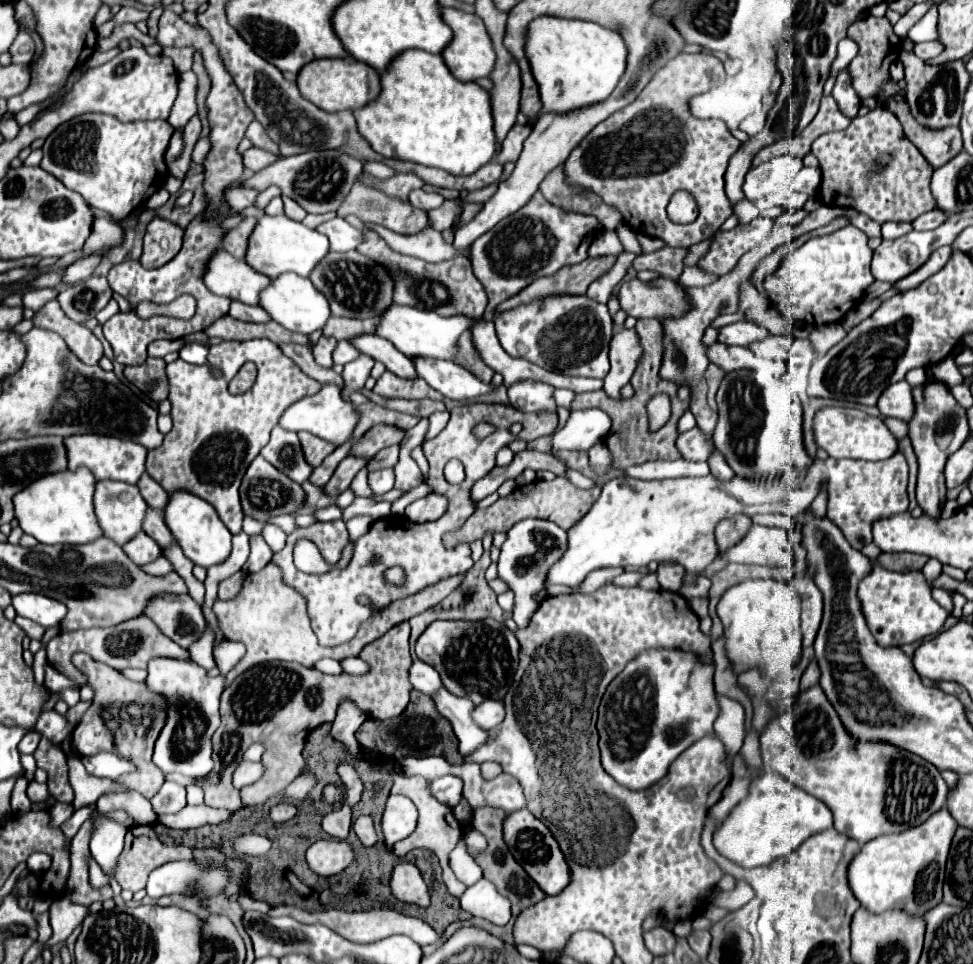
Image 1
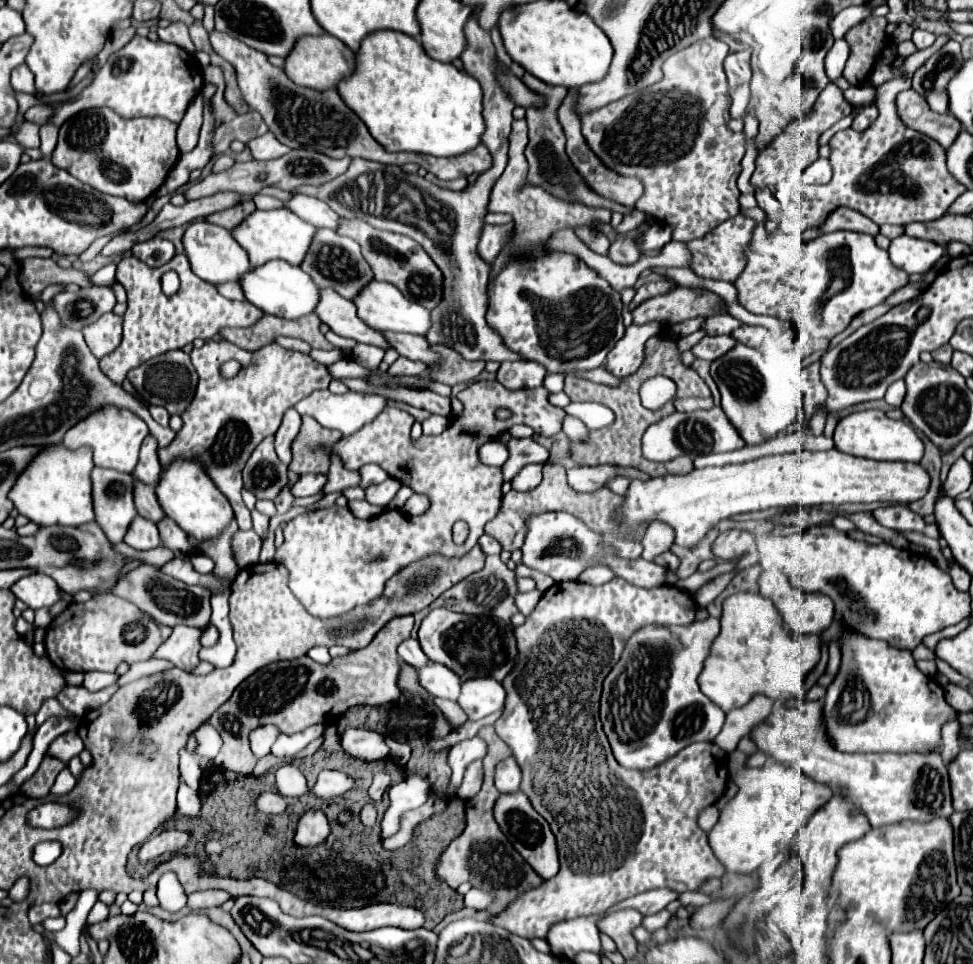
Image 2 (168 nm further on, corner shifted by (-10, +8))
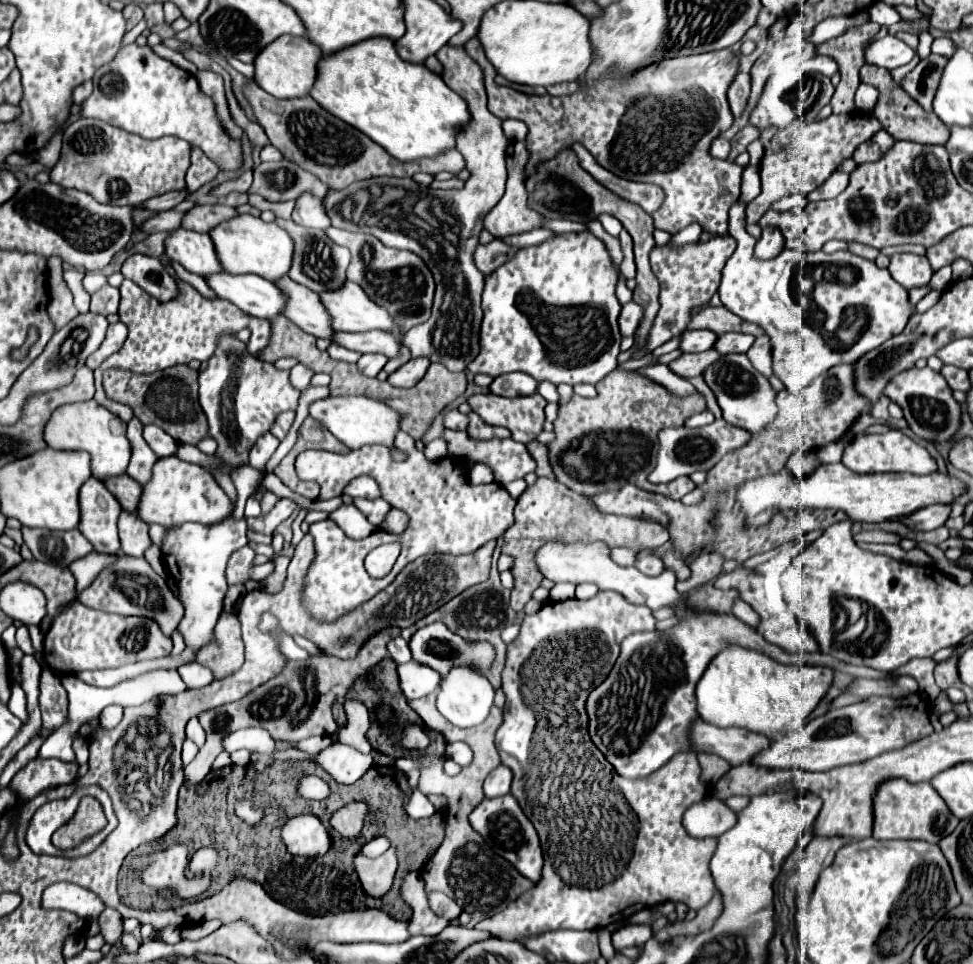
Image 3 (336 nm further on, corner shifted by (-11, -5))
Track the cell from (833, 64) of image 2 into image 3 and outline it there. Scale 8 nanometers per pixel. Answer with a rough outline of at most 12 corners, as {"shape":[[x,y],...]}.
{"shape":[[819,55],[807,61],[809,71],[833,77],[839,67],[833,57]]}

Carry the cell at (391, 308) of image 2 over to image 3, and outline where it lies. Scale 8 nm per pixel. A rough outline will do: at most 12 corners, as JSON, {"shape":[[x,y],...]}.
{"shape":[[351,281],[319,293],[337,331],[403,333],[391,313]]}

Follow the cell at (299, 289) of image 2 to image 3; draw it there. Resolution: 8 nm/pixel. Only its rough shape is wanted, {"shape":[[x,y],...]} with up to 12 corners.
{"shape":[[215,273],[207,283],[251,317],[287,307],[279,285],[259,275]]}

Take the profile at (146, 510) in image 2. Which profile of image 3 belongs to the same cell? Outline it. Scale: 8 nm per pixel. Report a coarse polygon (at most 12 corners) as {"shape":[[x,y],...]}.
{"shape":[[129,475],[105,479],[123,511],[137,515],[143,487]]}

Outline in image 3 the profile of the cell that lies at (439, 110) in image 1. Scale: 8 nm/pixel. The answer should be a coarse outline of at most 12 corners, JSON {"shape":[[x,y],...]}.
{"shape":[[387,37],[311,97],[399,161],[455,149],[467,101]]}

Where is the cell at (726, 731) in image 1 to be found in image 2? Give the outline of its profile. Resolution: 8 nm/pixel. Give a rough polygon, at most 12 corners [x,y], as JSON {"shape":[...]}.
{"shape":[[724,600],[698,676],[724,712],[802,696],[818,636],[794,638],[770,600]]}

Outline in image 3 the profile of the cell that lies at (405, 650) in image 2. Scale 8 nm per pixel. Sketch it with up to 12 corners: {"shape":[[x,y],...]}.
{"shape":[[401,637],[389,641],[391,659],[397,665],[411,661],[411,651]]}

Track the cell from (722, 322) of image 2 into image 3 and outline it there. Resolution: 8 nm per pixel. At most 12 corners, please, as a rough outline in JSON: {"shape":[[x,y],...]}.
{"shape":[[683,331],[681,351],[697,353],[715,345],[717,333]]}

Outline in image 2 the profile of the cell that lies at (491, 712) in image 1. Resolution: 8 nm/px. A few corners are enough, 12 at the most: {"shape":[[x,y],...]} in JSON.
{"shape":[[490,676],[462,682],[456,704],[468,720],[504,706],[506,692]]}

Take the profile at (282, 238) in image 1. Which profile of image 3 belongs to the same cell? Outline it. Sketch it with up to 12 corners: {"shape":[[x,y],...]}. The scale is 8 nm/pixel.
{"shape":[[239,215],[209,235],[233,275],[269,281],[291,269],[293,241],[275,223]]}

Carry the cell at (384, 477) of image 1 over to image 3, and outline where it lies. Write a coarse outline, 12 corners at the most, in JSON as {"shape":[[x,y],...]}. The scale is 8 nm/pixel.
{"shape":[[367,475],[353,479],[343,493],[377,499],[379,483]]}

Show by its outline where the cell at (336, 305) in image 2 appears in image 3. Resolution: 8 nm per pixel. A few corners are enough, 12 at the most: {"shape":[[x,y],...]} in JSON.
{"shape":[[279,279],[289,297],[283,315],[313,337],[333,341],[331,315],[319,295]]}

